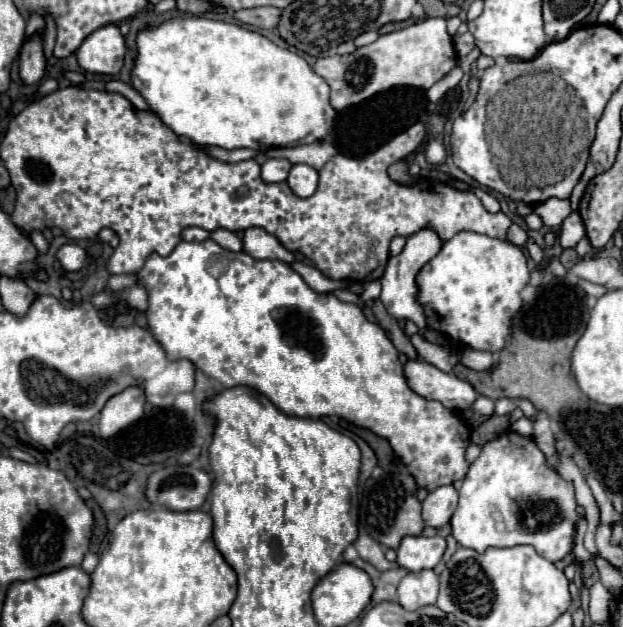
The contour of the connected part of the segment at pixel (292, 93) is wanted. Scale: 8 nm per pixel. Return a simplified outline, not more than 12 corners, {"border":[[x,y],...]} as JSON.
{"border":[[210,18],[142,30],[132,84],[200,146],[322,140],[328,82]]}

